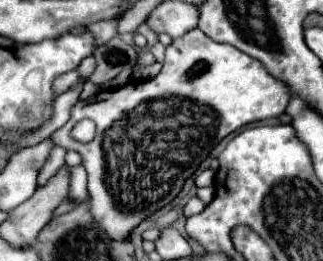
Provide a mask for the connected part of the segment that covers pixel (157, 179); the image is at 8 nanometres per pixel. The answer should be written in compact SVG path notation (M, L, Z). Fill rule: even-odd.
M191 29L167 47L165 63L159 75L147 81L127 83L119 89L101 91L87 101L77 101L71 107L69 121L57 129L49 139L53 145L81 155L83 167L89 175L89 209L93 219L113 241L129 241L129 233L141 221L151 217L155 211L169 205L181 191L185 179L189 179L197 167L207 159L209 151L229 133L241 125L249 125L263 119L273 119L285 113L289 101L289 89L283 81L277 81L267 69L253 57L241 53L233 45L217 43L201 29ZM81 119L91 119L97 125L97 135L89 143L77 143L69 139L69 131Z

